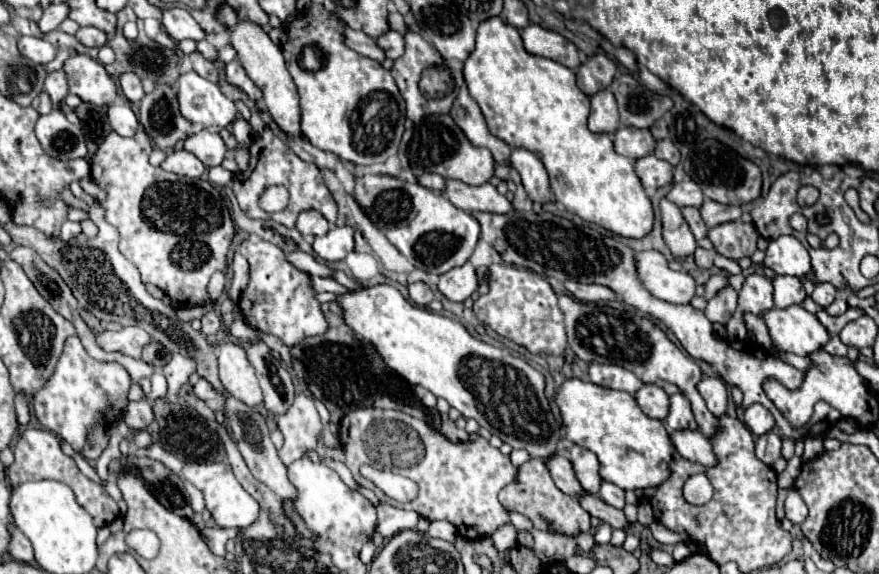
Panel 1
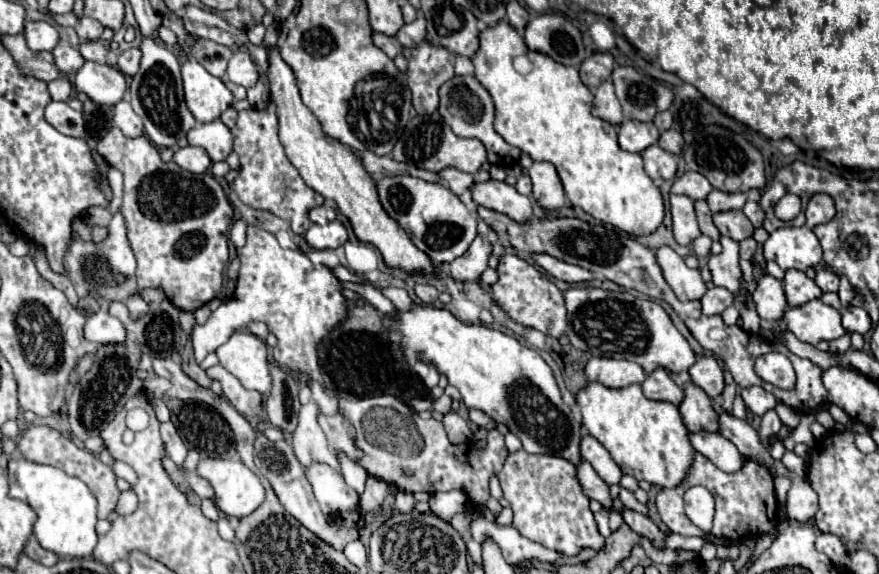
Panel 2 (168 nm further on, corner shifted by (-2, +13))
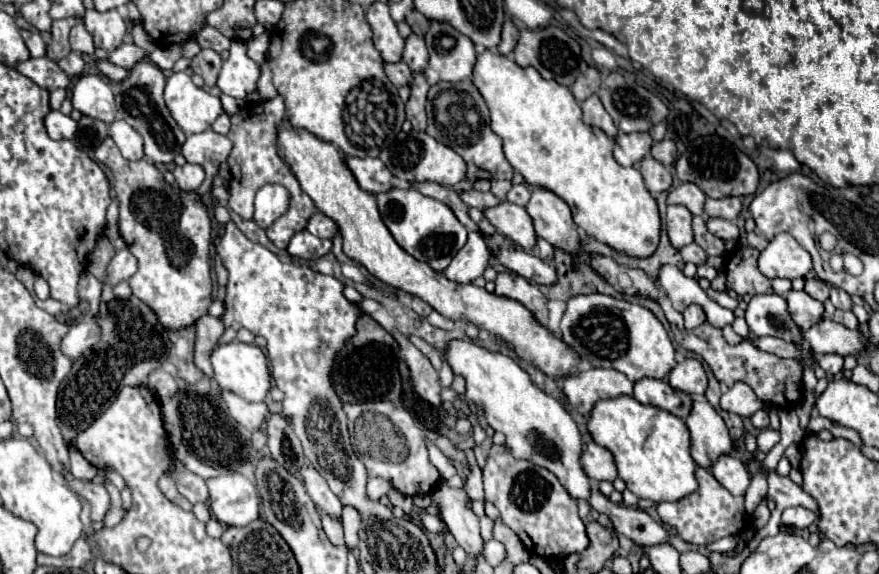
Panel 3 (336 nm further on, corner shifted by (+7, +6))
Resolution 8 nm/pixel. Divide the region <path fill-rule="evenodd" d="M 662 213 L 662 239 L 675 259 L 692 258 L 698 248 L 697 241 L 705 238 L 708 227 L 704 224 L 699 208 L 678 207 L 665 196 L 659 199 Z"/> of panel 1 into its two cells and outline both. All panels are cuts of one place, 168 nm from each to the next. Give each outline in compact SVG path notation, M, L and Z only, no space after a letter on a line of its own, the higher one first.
M665 196L659 199L659 202L664 243L667 244L675 259L685 261L683 258L686 256L689 259L692 258L698 244L696 244L696 238L692 235L688 223L682 216L681 207L667 200Z
M683 206L681 207L682 216L684 216L686 223L690 227L690 231L696 241L701 240L701 238L705 238L708 233L708 227L704 224L699 208L693 208L691 206Z

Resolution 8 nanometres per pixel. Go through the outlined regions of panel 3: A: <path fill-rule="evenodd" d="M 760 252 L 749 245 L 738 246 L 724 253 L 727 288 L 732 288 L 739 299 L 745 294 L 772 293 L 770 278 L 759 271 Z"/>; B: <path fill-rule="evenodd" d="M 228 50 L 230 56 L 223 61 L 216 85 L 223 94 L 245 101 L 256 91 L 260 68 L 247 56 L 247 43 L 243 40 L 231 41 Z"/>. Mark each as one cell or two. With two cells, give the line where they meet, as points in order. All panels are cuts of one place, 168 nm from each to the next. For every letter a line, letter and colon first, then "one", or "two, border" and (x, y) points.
A: one
B: one

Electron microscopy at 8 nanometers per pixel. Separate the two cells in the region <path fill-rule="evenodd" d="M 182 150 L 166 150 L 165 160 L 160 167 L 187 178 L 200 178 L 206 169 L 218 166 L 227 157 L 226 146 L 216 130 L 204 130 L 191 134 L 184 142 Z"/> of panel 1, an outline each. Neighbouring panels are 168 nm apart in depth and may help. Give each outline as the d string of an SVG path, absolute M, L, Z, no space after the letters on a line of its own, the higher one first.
M204 130L191 134L184 142L184 150L191 152L206 169L218 166L227 157L226 146L216 130Z
M184 149L166 150L165 160L160 167L166 172L170 172L187 178L200 178L206 174L206 168L194 154Z

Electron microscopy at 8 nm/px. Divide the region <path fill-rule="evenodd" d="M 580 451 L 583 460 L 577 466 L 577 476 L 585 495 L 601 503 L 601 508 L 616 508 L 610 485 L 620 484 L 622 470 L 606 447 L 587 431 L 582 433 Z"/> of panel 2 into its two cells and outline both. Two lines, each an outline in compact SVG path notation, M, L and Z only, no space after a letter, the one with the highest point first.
M587 431L582 433L580 451L583 460L592 465L594 471L600 475L604 482L608 483L608 486L620 484L623 476L622 470L612 459L606 447Z
M582 460L580 465L577 466L577 476L582 485L582 490L589 500L595 499L595 501L601 503L601 508L617 507L617 501L612 499L610 494L610 486L601 479L588 461Z

